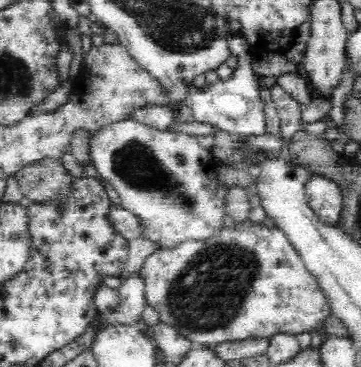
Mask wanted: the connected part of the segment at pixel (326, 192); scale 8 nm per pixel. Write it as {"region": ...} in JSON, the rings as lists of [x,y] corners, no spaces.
{"region":[[[310,172],[304,183],[305,201],[324,220],[324,223],[338,223],[343,207],[342,192],[337,183],[318,172]]]}

